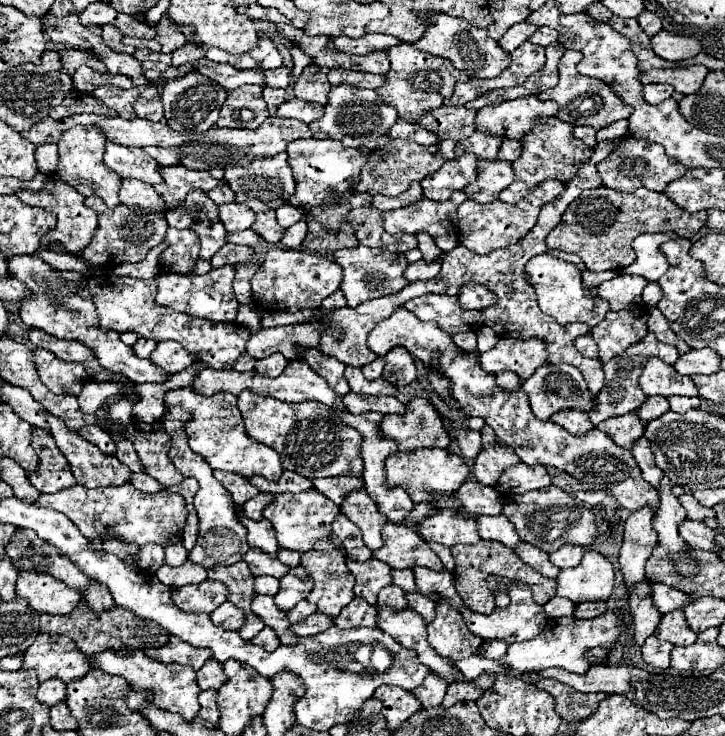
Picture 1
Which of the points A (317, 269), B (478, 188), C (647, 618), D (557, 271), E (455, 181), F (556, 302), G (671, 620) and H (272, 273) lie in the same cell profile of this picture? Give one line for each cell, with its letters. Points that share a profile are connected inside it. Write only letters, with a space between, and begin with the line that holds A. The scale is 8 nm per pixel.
A H
B
C
D F
E
G

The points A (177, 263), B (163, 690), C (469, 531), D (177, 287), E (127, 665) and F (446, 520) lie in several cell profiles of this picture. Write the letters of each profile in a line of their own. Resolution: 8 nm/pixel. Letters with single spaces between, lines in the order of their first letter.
A
B E
C F
D

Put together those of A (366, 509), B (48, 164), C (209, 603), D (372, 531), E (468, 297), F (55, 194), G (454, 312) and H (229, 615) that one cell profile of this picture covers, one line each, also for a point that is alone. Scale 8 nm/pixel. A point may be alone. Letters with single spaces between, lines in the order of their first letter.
A D
B
C
E
F
G
H

